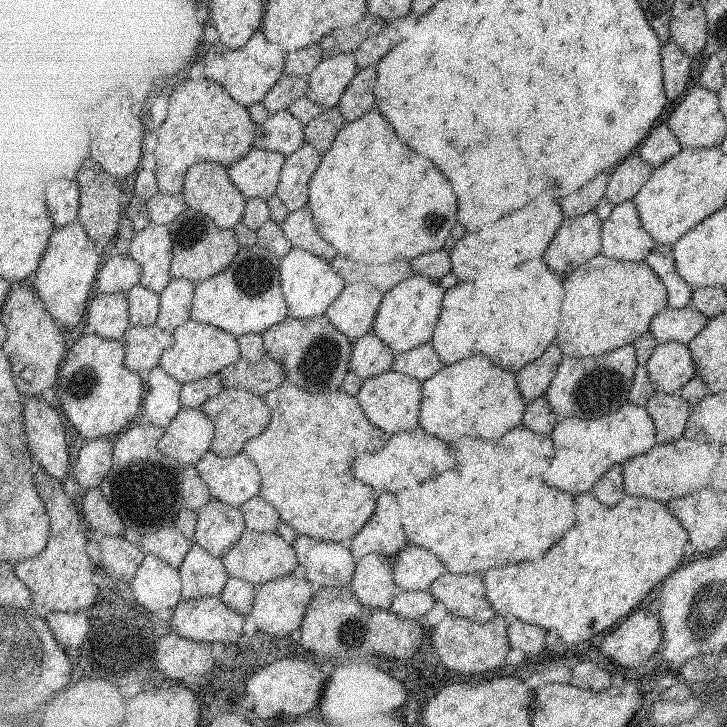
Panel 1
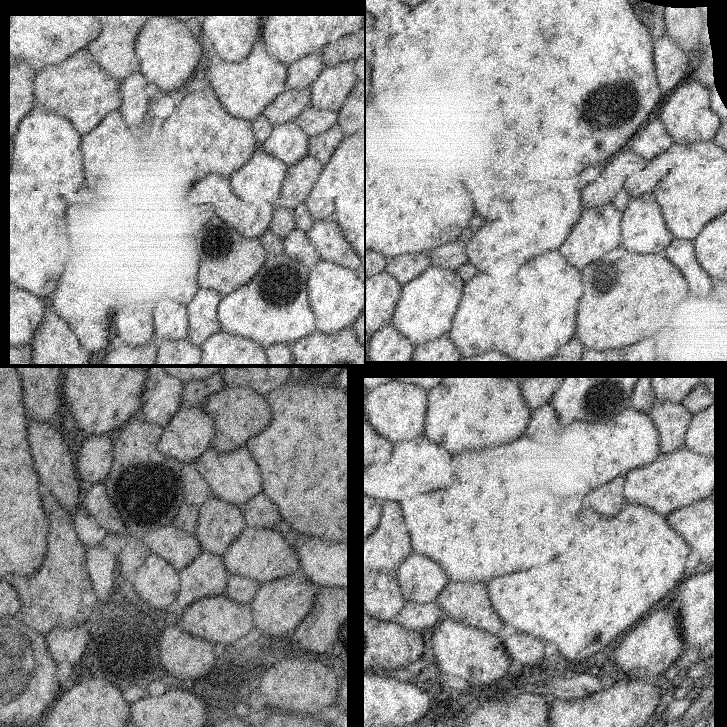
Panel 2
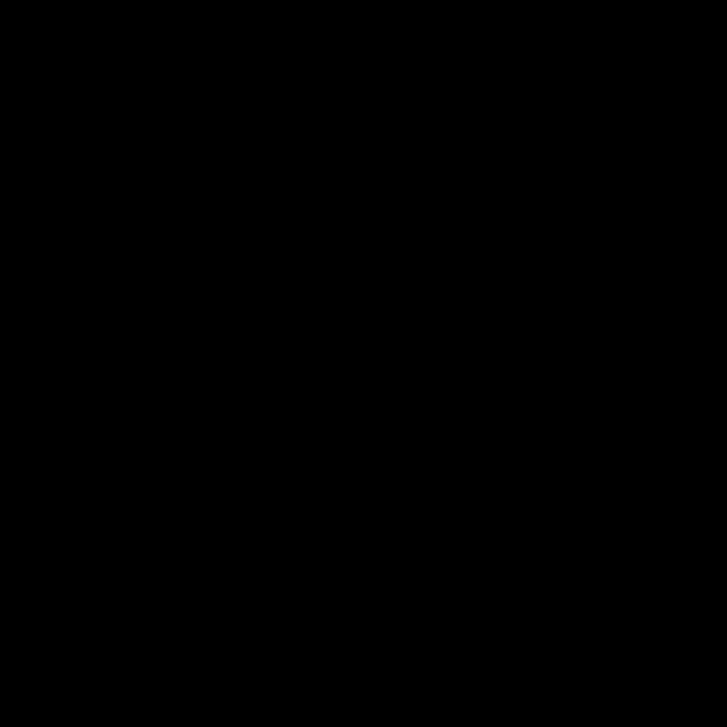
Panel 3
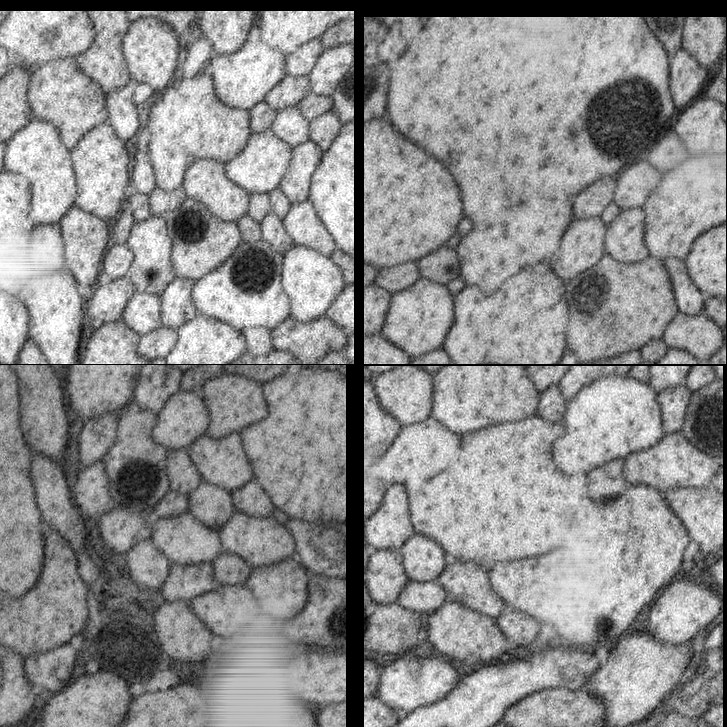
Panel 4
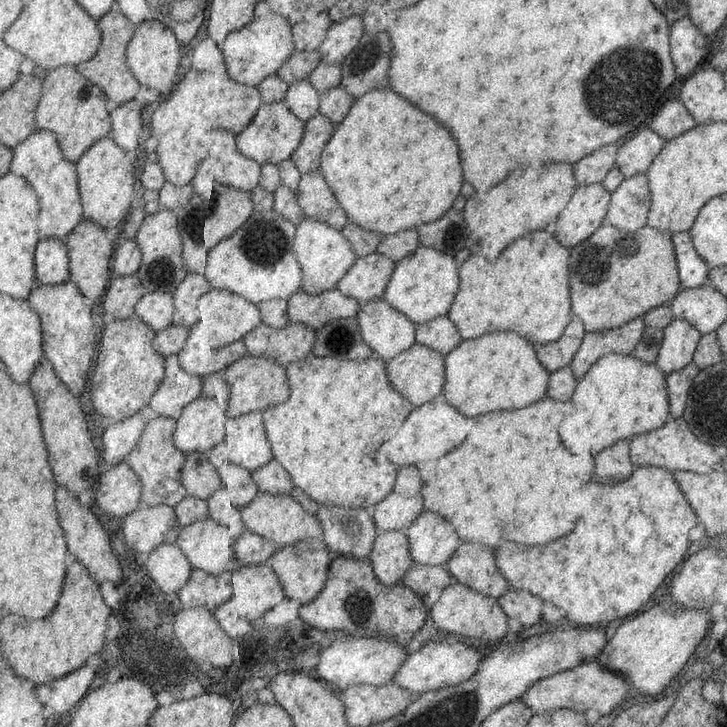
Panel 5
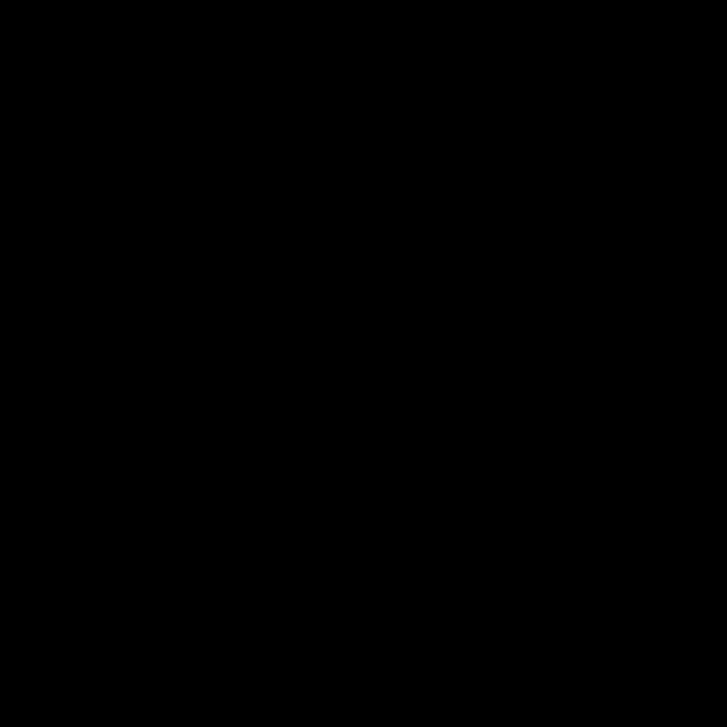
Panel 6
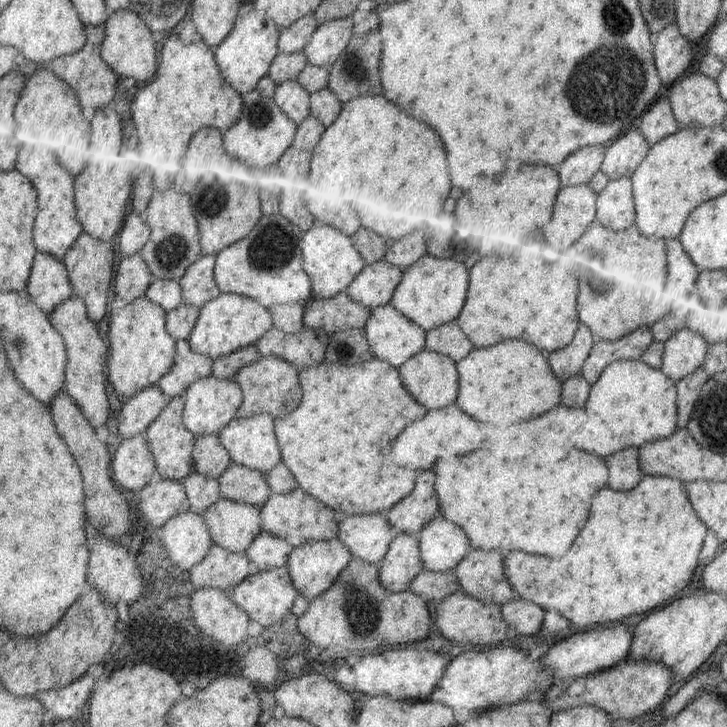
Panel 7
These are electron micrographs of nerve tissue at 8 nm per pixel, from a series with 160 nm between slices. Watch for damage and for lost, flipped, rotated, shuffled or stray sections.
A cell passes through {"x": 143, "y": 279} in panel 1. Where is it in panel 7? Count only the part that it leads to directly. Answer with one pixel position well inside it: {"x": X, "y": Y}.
{"x": 174, "y": 241}

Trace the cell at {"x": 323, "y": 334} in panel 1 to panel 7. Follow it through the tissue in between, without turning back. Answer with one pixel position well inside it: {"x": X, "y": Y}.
{"x": 339, "y": 313}

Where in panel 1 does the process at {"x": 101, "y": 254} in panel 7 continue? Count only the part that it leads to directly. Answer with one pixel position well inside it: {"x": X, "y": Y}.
{"x": 100, "y": 210}

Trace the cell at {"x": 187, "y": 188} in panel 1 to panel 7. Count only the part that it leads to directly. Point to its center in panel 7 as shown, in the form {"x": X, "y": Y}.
{"x": 205, "y": 157}

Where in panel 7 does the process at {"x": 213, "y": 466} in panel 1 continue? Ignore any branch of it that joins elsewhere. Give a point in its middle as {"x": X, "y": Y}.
{"x": 251, "y": 442}

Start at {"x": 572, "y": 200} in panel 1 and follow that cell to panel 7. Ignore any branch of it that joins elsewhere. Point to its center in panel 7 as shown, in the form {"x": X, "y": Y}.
{"x": 577, "y": 170}

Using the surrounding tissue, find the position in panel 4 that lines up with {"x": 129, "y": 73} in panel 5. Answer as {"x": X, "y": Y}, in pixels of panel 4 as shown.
{"x": 119, "y": 72}

